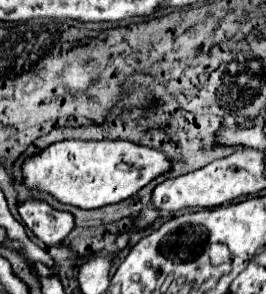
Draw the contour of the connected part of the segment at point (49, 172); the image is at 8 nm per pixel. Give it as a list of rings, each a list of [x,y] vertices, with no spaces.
[[[64,140],[22,160],[22,178],[28,190],[52,194],[58,202],[78,208],[100,208],[122,202],[166,170],[168,158],[162,152],[126,140]]]

